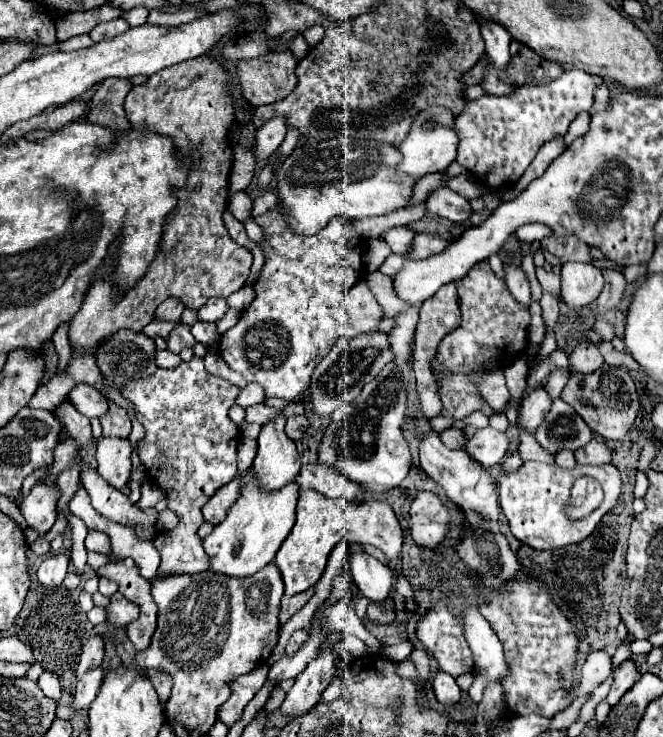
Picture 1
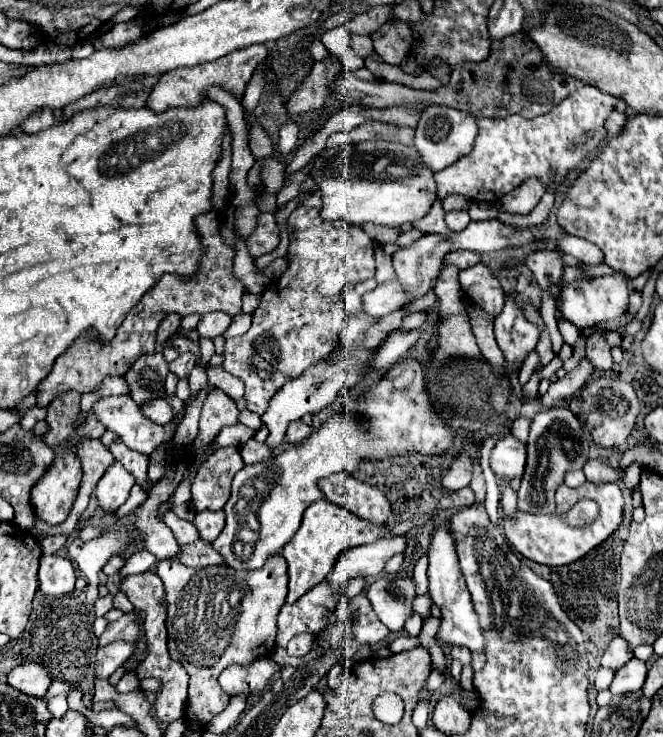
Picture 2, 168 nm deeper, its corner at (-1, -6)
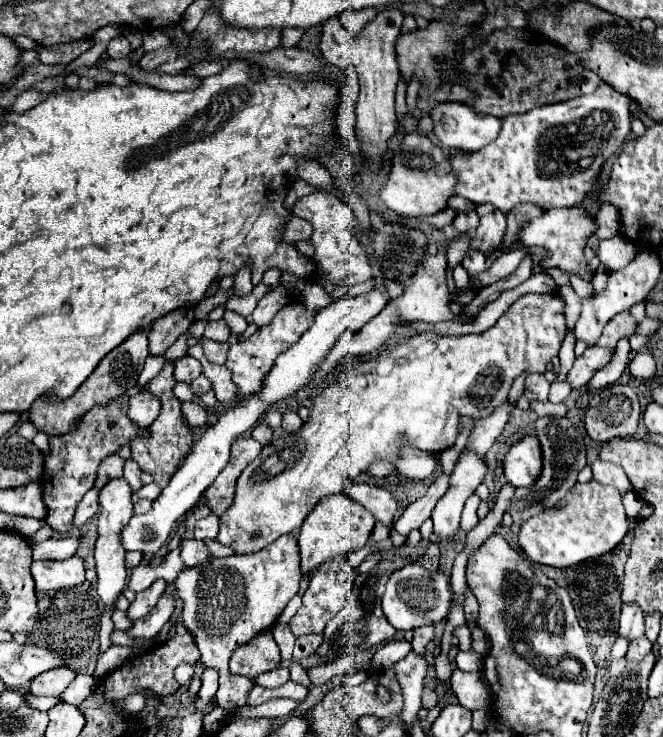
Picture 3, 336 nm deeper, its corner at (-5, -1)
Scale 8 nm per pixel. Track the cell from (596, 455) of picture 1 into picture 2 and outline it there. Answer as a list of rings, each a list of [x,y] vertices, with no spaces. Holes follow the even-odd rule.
[[[590,459],[586,465],[584,465],[584,475],[588,481],[592,483],[612,483],[612,481],[618,481],[620,475],[616,469],[612,469],[606,461],[602,459]]]

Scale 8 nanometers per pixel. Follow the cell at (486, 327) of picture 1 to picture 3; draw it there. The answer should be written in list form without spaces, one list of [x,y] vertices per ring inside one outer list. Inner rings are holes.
[[[466,254],[462,260],[462,266],[468,270],[470,278],[486,270],[486,256],[484,254]]]

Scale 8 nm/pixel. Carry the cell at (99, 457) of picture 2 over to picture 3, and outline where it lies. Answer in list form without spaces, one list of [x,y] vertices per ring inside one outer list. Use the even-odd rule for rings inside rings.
[[[110,454],[102,460],[100,468],[98,468],[98,476],[96,476],[96,482],[94,482],[94,488],[102,488],[108,480],[116,478],[116,476],[122,476],[122,468],[124,468],[124,460],[118,456],[118,454]]]

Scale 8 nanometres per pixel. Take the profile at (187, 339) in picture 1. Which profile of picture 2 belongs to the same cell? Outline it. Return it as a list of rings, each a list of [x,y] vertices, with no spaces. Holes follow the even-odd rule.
[[[184,353],[184,355],[180,355],[176,361],[170,363],[170,371],[172,371],[178,379],[186,379],[186,377],[190,375],[192,367],[194,367],[194,355],[192,355],[192,353]]]

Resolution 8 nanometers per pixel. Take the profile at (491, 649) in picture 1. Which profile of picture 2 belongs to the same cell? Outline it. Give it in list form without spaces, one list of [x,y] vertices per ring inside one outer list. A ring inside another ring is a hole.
[[[440,525],[432,531],[428,557],[430,557],[430,565],[428,565],[430,595],[444,615],[442,623],[438,627],[438,633],[436,633],[438,645],[464,645],[470,651],[484,651],[484,637],[480,631],[480,623],[478,623],[476,613],[472,611],[470,593],[466,589],[466,583],[464,583],[464,577],[460,571],[460,563],[456,559],[456,543],[454,543],[452,535],[448,535],[448,527]]]

